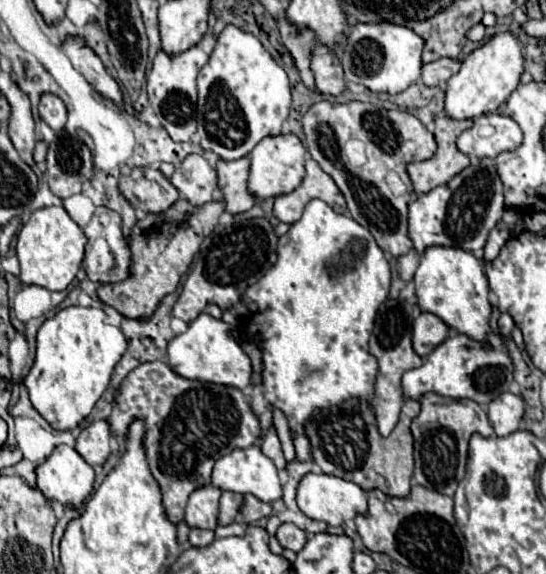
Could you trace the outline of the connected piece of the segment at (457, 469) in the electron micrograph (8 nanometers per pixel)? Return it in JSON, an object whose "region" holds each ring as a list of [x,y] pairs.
{"region":[[[425,393],[419,403],[421,403],[421,411],[411,423],[411,433],[415,439],[415,473],[413,473],[413,477],[419,485],[451,497],[455,493],[459,481],[465,477],[469,437],[473,433],[481,433],[483,437],[493,437],[495,435],[493,427],[487,419],[485,407],[481,407],[479,403],[473,403],[471,399],[445,399],[443,395],[437,395],[437,393]]]}

